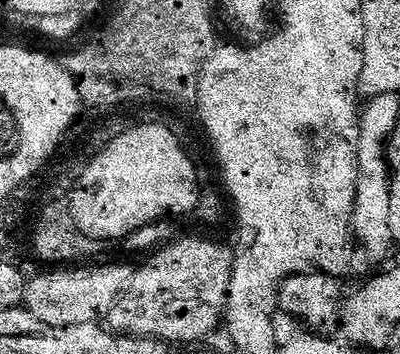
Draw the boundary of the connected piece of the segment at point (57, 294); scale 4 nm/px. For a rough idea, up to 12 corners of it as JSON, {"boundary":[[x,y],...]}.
{"boundary":[[125,262],[45,268],[23,305],[52,326],[98,321]]}

